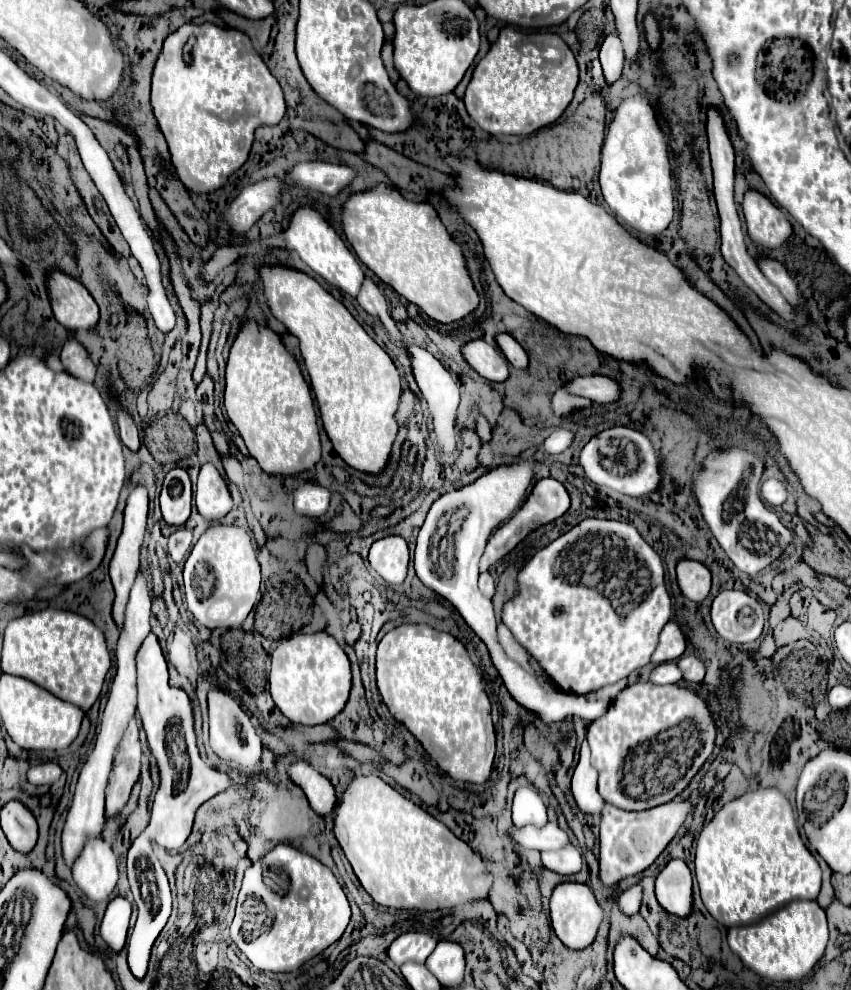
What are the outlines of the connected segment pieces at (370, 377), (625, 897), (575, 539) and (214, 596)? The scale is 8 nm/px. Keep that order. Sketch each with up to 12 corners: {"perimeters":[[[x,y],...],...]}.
{"perimeters":[[[258,267],[298,337],[324,429],[384,469],[402,393],[388,353],[316,279]],[[632,885],[618,897],[624,915],[640,909],[642,887]],[[584,519],[518,573],[502,621],[584,695],[672,617],[634,525]],[[212,525],[188,563],[214,589],[186,585],[190,613],[208,629],[234,629],[260,599],[250,531]]]}

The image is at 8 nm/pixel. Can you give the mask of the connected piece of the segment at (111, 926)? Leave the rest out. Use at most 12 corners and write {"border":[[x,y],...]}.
{"border":[[108,903],[99,931],[114,953],[126,943],[132,907]]}

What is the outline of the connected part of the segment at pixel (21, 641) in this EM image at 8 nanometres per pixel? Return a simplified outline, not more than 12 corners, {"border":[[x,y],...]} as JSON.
{"border":[[72,611],[12,619],[2,671],[88,711],[112,659]]}

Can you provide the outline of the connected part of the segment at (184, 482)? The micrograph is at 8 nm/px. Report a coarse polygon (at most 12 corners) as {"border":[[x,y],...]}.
{"border":[[176,467],[166,473],[160,507],[168,525],[190,517],[190,477]]}

